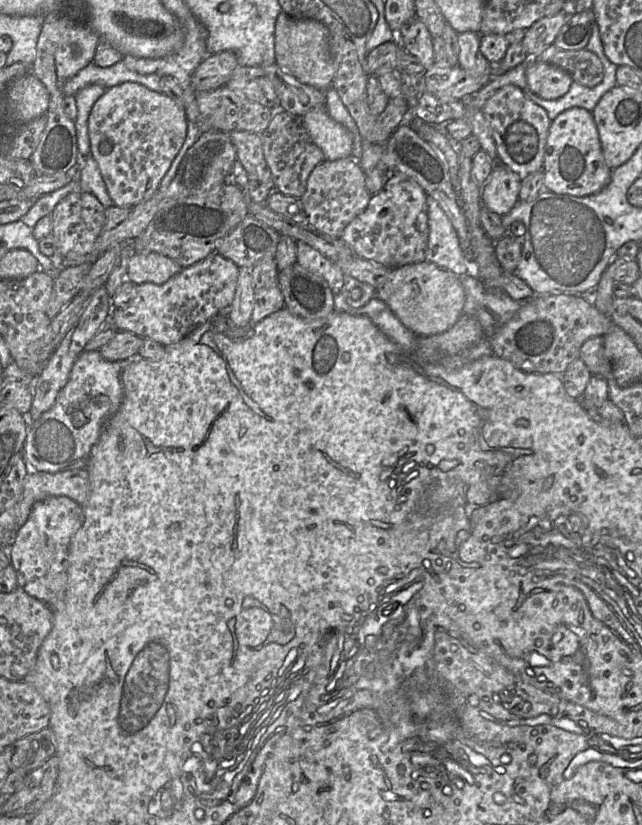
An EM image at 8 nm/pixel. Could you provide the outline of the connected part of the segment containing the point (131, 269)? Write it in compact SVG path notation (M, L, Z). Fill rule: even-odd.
M132 252L127 269L127 278L135 285L141 283L163 284L181 270L171 258L156 252Z

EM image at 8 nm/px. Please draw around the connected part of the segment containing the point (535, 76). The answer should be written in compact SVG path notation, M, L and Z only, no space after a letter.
M531 59L526 71L529 90L544 100L556 100L564 96L573 82L563 69Z

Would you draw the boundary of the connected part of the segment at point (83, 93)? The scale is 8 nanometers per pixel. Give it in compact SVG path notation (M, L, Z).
M92 84L81 89L76 95L77 117L75 120L77 146L81 158L90 154L88 119L95 102L106 92L107 88Z

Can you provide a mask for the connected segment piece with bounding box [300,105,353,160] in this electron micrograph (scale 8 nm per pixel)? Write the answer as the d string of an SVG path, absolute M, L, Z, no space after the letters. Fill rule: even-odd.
M326 105L310 109L300 119L327 160L351 157L353 135L329 115Z

